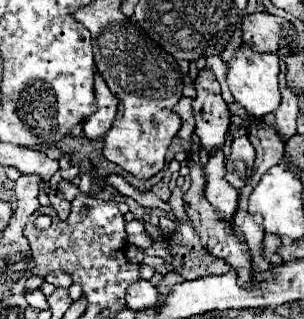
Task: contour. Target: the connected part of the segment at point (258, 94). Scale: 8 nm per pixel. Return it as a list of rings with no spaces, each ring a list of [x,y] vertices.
[[[242,43],[234,57],[228,61],[228,73],[226,81],[234,95],[234,101],[238,101],[250,115],[264,117],[280,105],[280,89],[278,89],[278,73],[280,73],[280,61],[276,53],[258,53],[252,49],[252,45]]]

